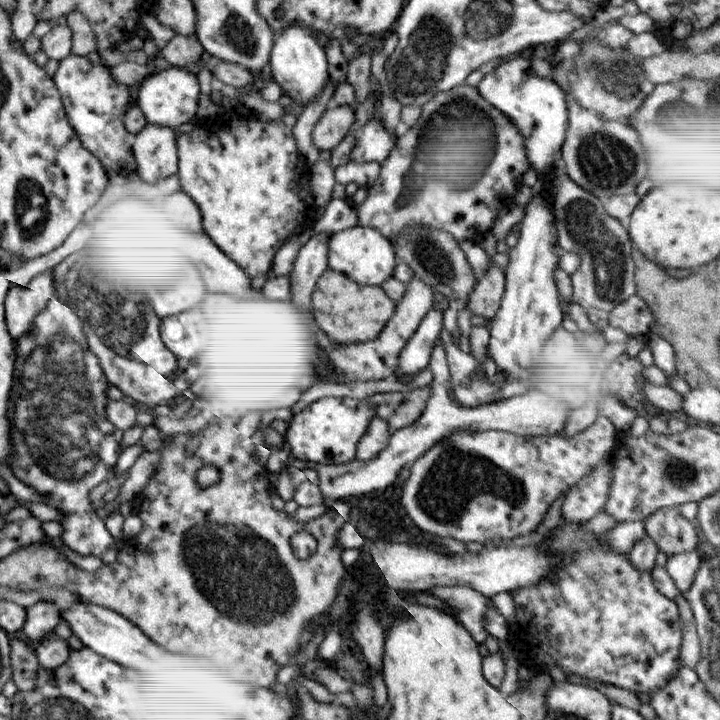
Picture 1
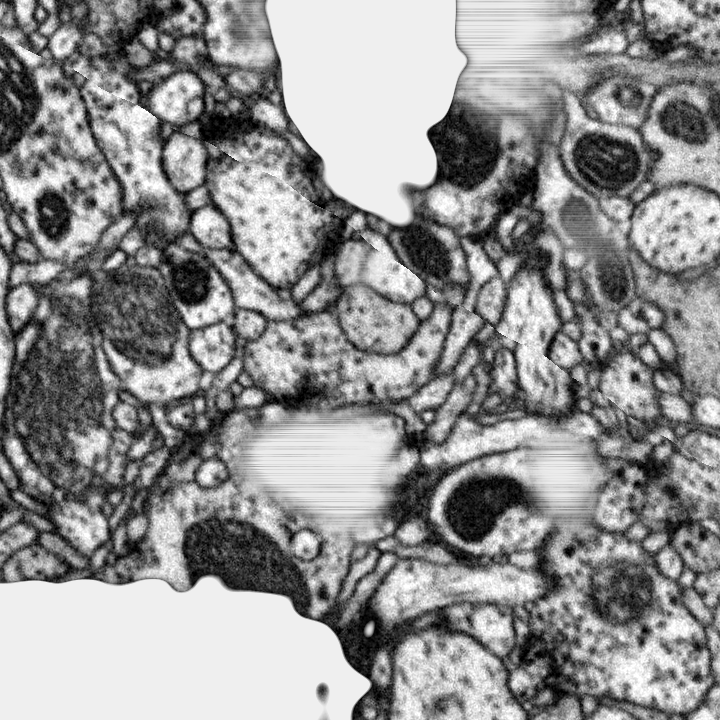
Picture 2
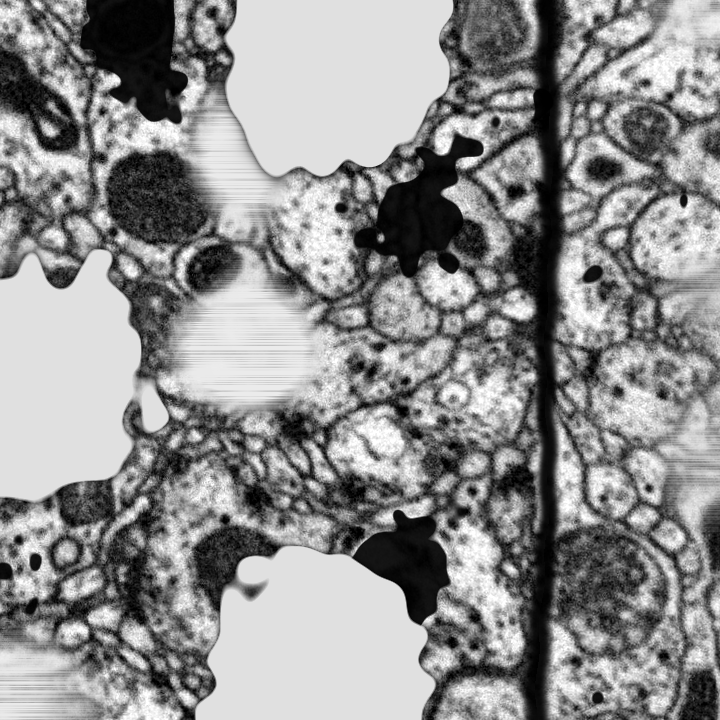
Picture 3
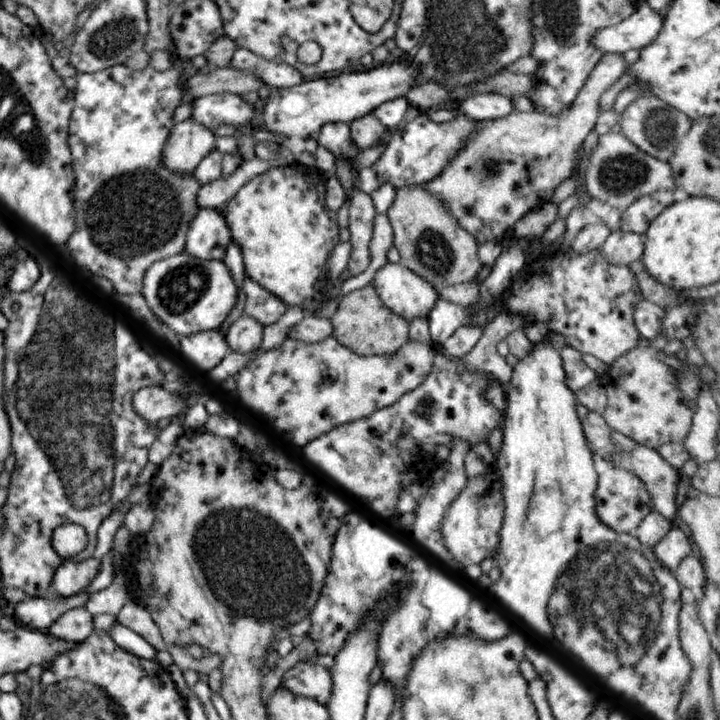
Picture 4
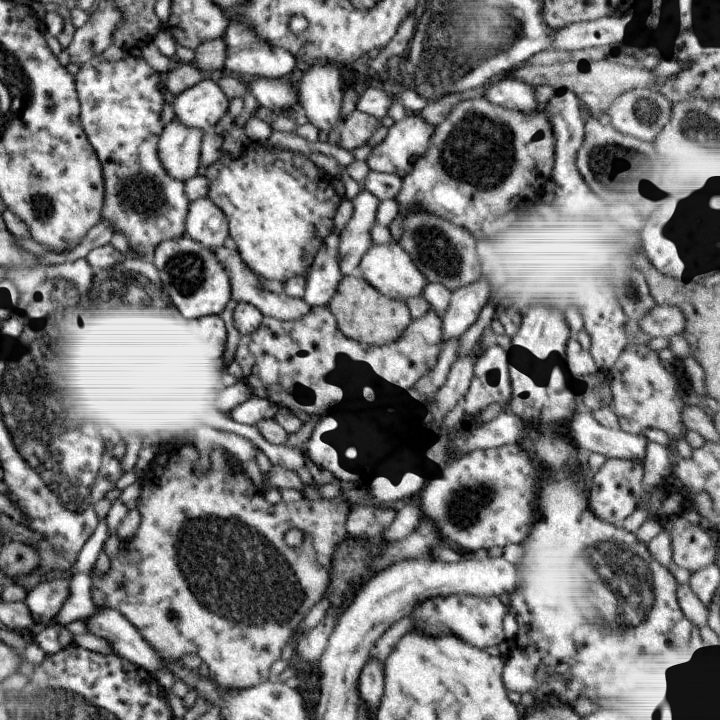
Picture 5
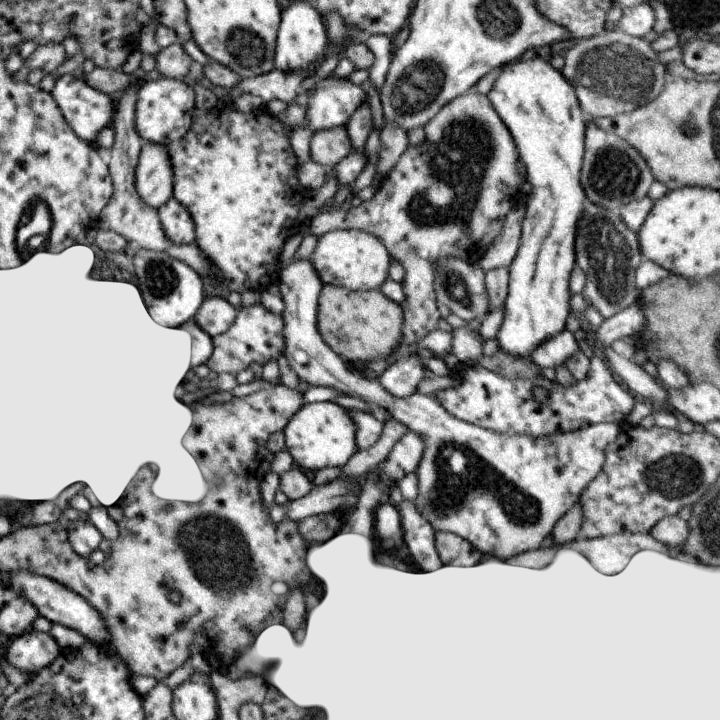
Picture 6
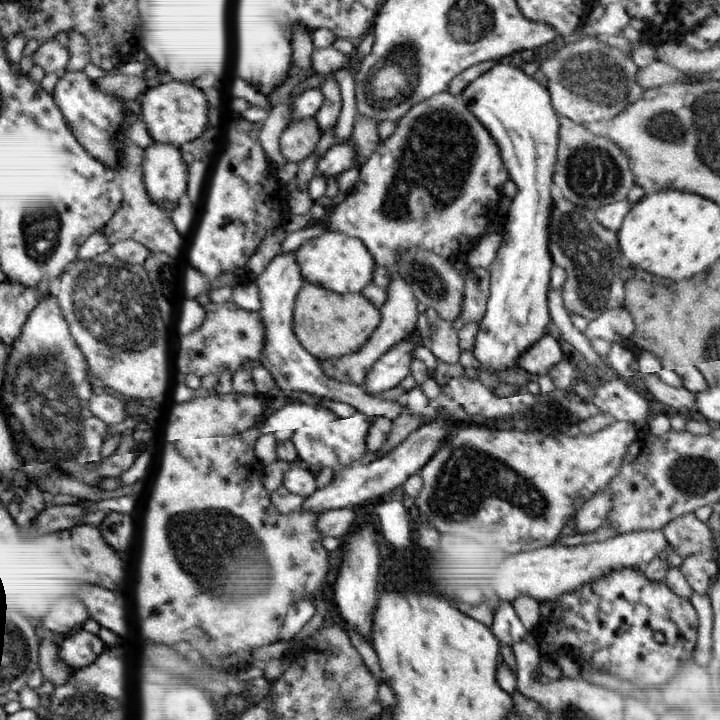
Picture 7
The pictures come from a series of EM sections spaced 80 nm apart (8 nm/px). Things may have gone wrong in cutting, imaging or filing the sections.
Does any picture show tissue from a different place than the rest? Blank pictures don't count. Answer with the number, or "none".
none

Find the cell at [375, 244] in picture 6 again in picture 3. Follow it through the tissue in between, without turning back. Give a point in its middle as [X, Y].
[450, 288]

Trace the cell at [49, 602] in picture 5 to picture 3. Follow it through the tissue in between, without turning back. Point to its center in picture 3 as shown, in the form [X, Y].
[79, 587]

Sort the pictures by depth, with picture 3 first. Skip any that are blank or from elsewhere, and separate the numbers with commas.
3, 4, 5, 2, 1, 7, 6

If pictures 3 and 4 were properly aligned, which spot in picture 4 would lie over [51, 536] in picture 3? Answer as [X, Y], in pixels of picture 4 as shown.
[56, 524]

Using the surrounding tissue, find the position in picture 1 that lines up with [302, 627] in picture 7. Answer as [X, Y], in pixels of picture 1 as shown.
[310, 639]

